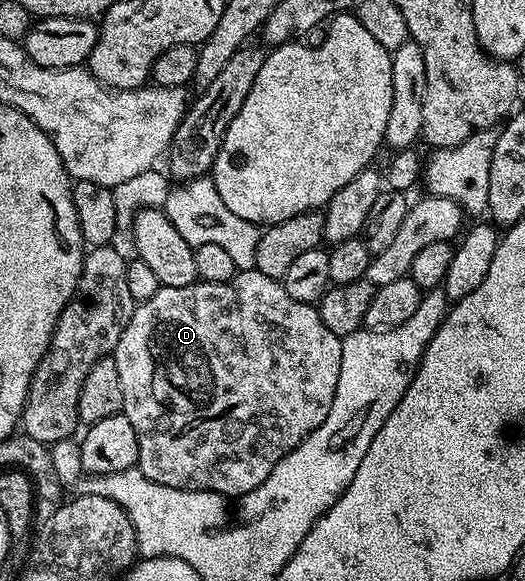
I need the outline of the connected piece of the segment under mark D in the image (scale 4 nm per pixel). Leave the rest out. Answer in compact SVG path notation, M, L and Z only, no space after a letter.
M239 270L228 282L195 282L188 286L159 287L152 298L141 301L135 307L112 353L116 370L120 370L120 390L124 394L122 412L128 422L132 422L132 430L136 430L138 439L136 467L152 482L189 492L218 492L222 496L237 498L256 490L256 486L260 486L260 482L272 474L272 466L276 466L284 454L300 446L300 442L304 442L304 438L308 438L308 434L312 434L312 430L316 430L316 426L328 418L328 410L332 410L332 398L336 398L336 378L340 378L342 341L343 337L332 334L332 330L324 326L315 305L296 302L296 298L291 298L288 290L284 290L281 280L268 278L268 274L260 274L257 270Z

